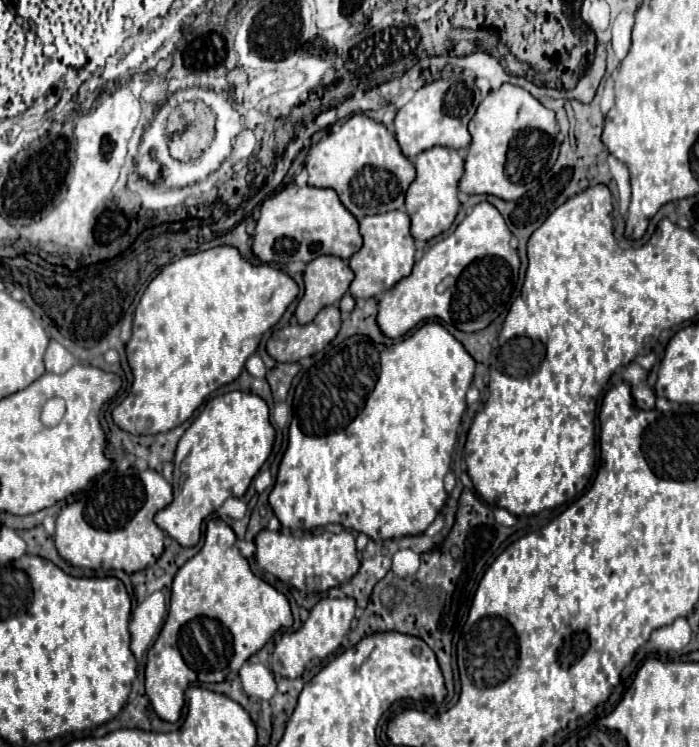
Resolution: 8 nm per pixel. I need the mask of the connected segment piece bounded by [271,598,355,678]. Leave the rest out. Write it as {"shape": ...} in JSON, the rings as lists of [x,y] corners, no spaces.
{"shape":[[[323,598],[319,600],[311,614],[309,620],[293,634],[283,634],[283,638],[277,642],[275,652],[273,652],[273,670],[283,676],[283,678],[299,678],[305,668],[311,670],[313,668],[313,658],[325,660],[327,656],[331,656],[343,642],[343,638],[347,636],[351,622],[355,616],[355,600],[351,598]]]}

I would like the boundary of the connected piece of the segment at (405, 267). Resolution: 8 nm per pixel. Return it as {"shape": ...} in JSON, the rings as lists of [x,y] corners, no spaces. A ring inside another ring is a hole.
{"shape":[[[395,210],[385,212],[383,216],[365,216],[359,220],[363,246],[361,250],[351,256],[349,266],[355,274],[349,292],[355,298],[373,298],[383,290],[391,290],[399,280],[407,278],[415,264],[415,240],[411,236],[411,220],[407,212]]]}

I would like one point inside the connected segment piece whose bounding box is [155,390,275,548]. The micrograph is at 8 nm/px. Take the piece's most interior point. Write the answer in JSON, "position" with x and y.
{"position":[220,453]}

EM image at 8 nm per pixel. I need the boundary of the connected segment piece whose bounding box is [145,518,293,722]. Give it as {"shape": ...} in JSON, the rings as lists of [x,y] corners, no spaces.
{"shape":[[[211,518],[207,522],[205,546],[191,560],[187,560],[185,566],[179,568],[173,580],[169,616],[157,642],[149,650],[145,668],[147,696],[157,716],[165,722],[177,722],[181,718],[185,706],[185,690],[189,684],[217,684],[235,680],[239,668],[253,654],[257,654],[277,630],[293,626],[289,600],[251,572],[249,562],[239,554],[235,542],[237,538],[229,524],[221,518]]]}

